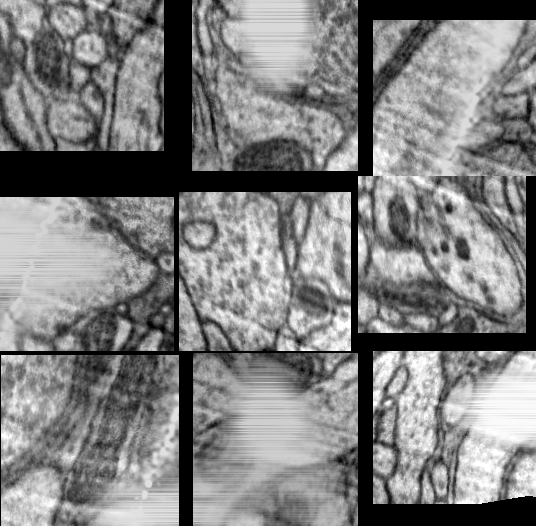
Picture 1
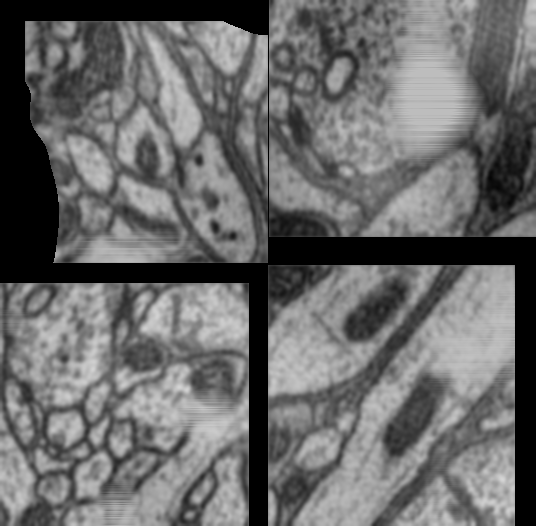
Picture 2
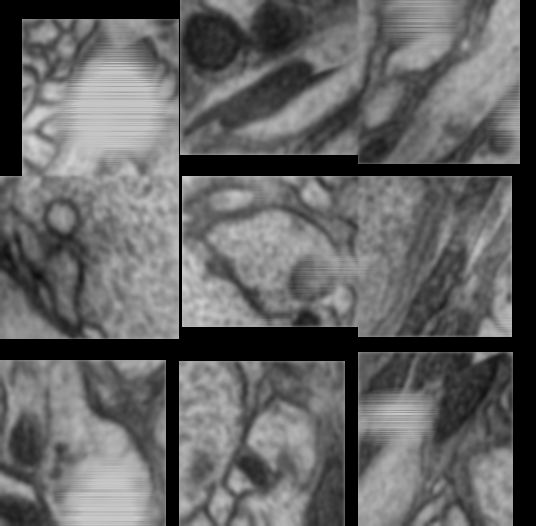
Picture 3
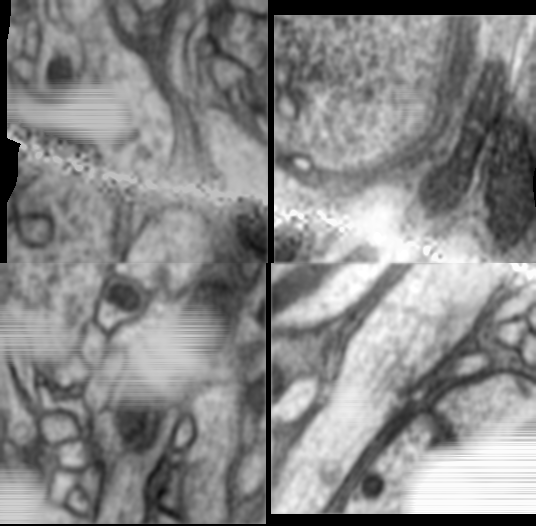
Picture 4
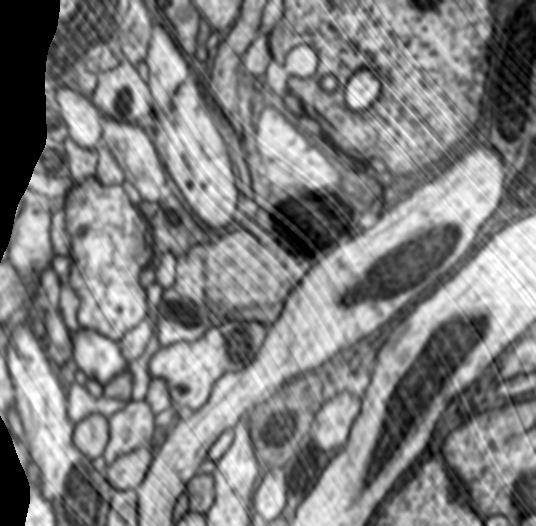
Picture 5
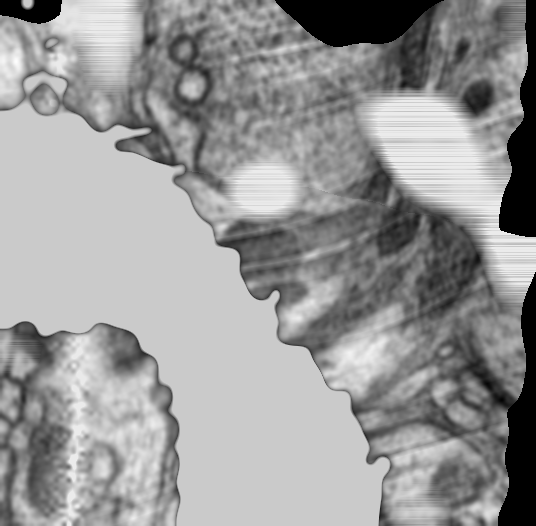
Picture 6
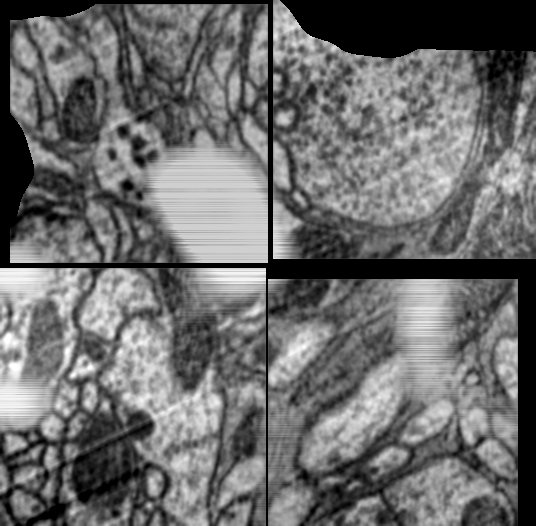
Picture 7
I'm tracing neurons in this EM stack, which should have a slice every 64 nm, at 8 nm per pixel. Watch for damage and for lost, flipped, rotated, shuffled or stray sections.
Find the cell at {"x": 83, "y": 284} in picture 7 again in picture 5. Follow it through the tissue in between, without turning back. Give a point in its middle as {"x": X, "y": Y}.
{"x": 118, "y": 236}

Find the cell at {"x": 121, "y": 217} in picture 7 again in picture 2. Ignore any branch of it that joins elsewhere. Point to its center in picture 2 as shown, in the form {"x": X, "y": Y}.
{"x": 143, "y": 299}

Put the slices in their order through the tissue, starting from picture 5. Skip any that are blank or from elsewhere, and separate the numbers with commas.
5, 2, 1, 4, 3, 6, 7

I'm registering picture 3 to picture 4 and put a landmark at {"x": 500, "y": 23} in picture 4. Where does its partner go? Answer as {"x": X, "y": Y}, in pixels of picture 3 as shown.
{"x": 468, "y": 215}

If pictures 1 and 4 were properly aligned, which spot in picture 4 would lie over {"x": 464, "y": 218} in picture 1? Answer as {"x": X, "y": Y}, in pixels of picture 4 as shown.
{"x": 134, "y": 86}

